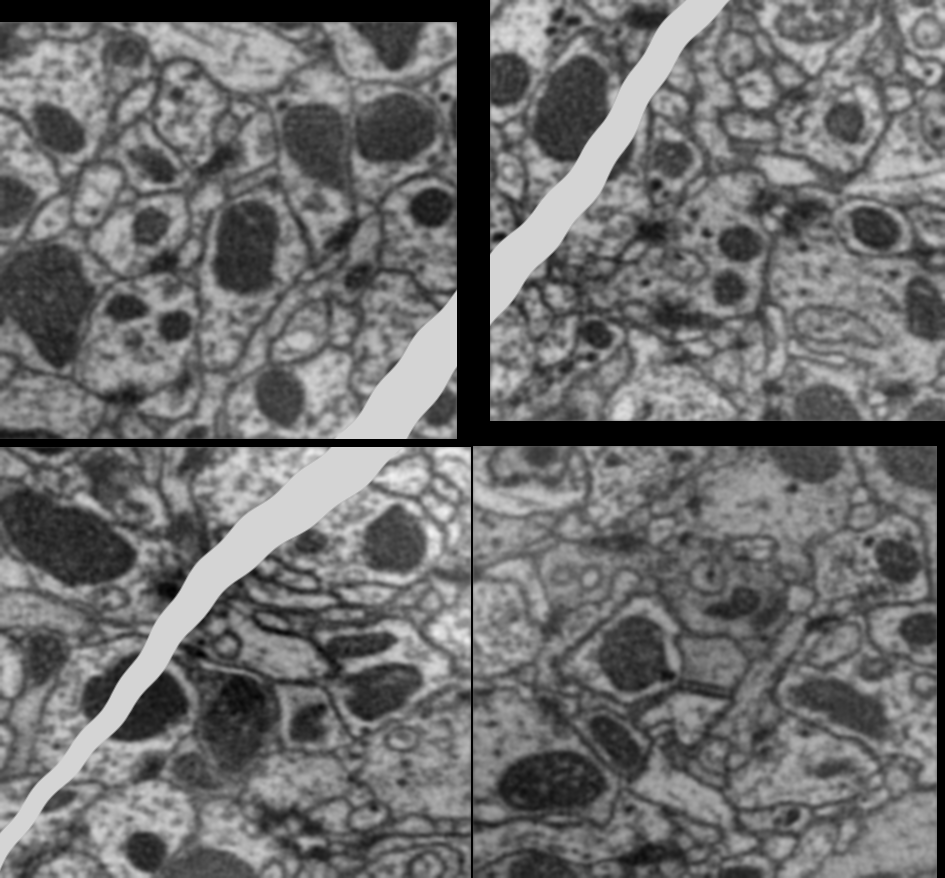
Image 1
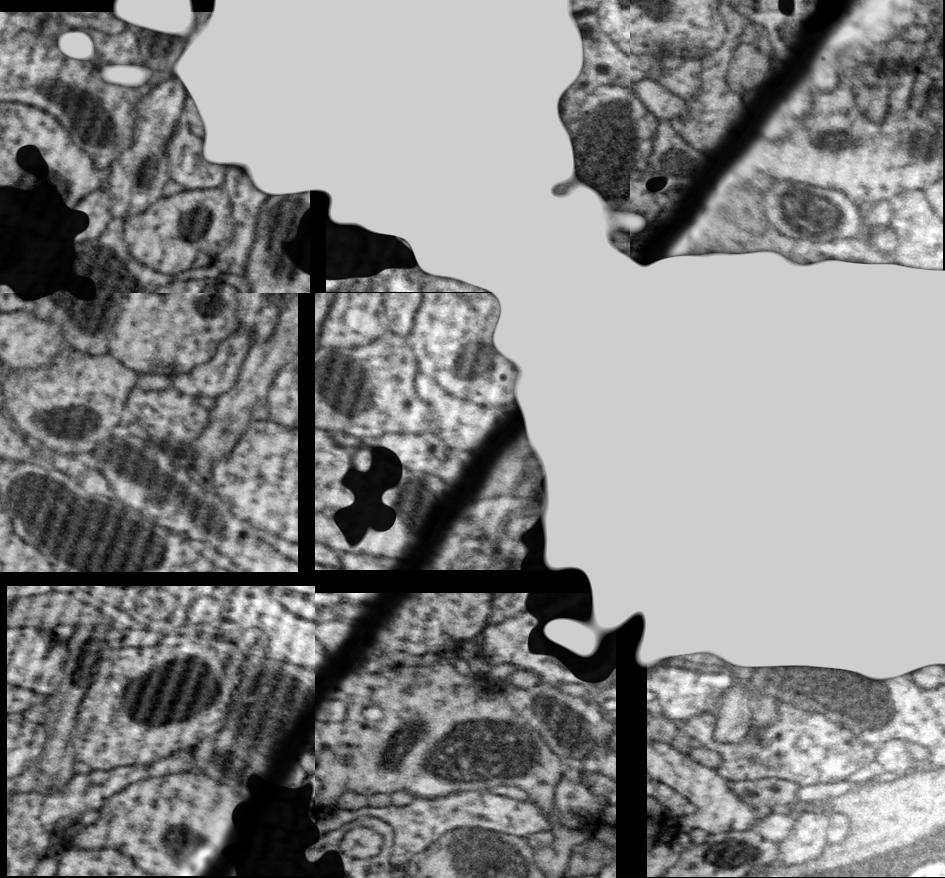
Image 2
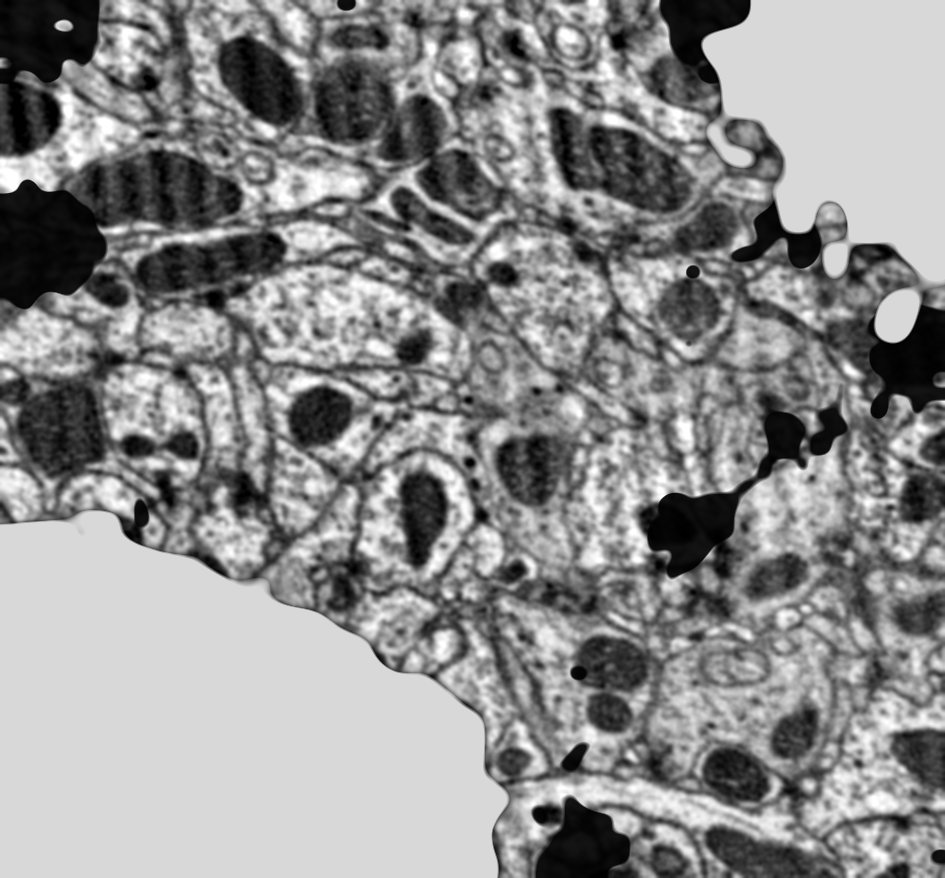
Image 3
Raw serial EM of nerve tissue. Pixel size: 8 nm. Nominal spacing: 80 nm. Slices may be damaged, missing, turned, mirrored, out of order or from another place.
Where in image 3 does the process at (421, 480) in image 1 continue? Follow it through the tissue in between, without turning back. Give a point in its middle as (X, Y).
(387, 382)

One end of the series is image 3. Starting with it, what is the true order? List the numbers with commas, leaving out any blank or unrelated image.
3, 2, 1

